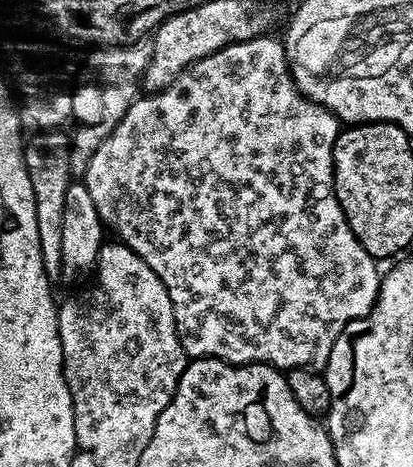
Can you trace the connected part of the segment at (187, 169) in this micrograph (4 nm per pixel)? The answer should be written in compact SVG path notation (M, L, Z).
M265 35L263 37L248 39L247 42L236 42L230 46L224 46L224 48L216 51L214 54L208 55L206 58L192 62L162 92L139 96L130 104L128 111L124 115L124 119L120 119L120 123L114 128L112 135L108 135L104 139L104 143L100 143L100 147L96 147L96 155L92 155L84 178L84 184L88 187L88 195L92 195L92 200L96 202L96 211L100 211L100 219L102 220L103 226L109 232L111 229L118 236L115 238L121 244L127 245L132 251L136 251L136 255L140 255L140 259L144 259L144 263L148 263L148 267L152 267L152 271L156 271L160 283L164 283L164 287L168 291L168 299L172 299L174 318L176 319L176 331L178 332L178 338L184 347L187 358L215 357L221 361L226 361L229 365L273 365L274 368L283 371L304 368L318 371L328 363L328 359L332 355L332 347L340 335L340 331L344 331L344 327L348 327L348 323L352 323L356 319L360 319L370 313L370 309L378 297L378 286L380 284L380 269L378 273L379 262L375 258L370 257L368 251L364 251L364 247L356 239L356 235L352 231L352 227L348 223L348 219L344 215L344 211L334 194L334 144L336 143L339 132L340 122L338 118L327 111L324 106L318 105L315 101L309 101L296 87L296 83L292 79L290 68L286 62L285 44L279 38L277 41L274 35Z

